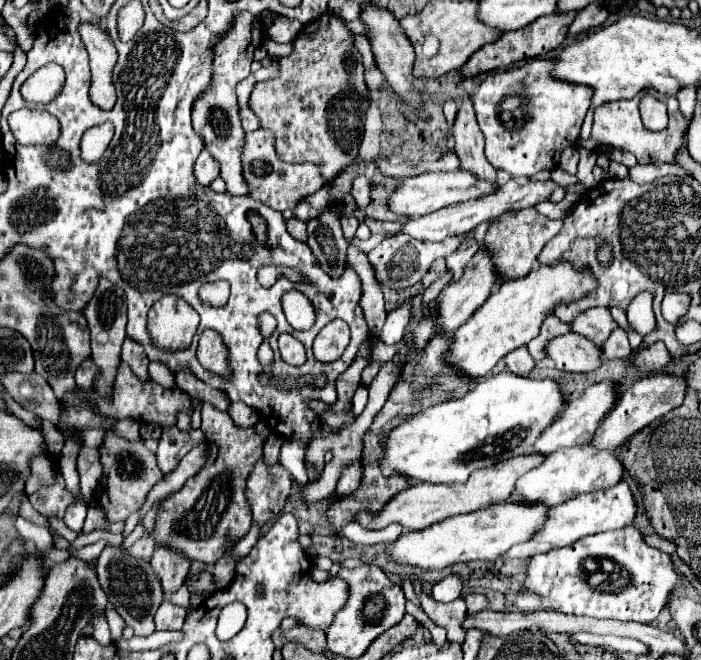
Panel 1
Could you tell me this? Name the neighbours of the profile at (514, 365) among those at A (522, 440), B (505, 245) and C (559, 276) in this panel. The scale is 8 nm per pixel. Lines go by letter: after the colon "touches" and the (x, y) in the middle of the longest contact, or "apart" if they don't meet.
A: touches (516, 373)
B: apart
C: touches (513, 349)

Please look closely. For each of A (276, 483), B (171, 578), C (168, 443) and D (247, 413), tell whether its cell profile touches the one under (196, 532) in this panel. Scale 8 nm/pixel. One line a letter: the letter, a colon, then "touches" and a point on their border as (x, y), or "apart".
A: touches (246, 491)
B: touches (174, 552)
C: touches (205, 434)
D: touches (238, 425)

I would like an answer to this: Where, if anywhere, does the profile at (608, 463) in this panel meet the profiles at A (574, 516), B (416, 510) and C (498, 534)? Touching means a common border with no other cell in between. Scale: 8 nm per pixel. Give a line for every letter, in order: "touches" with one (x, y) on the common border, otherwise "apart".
A: touches (587, 491)
B: touches (525, 473)
C: touches (532, 503)

